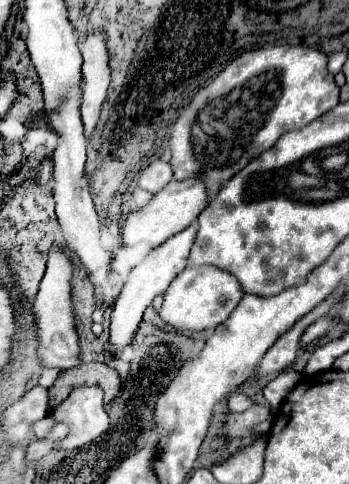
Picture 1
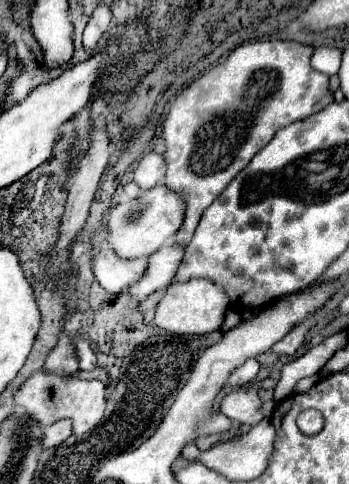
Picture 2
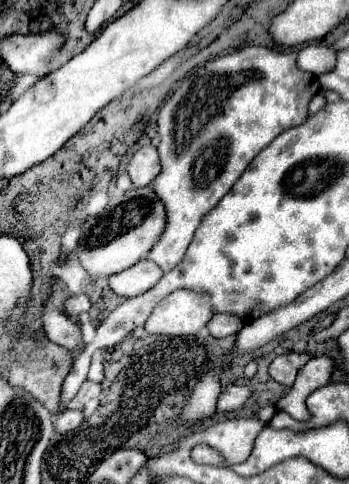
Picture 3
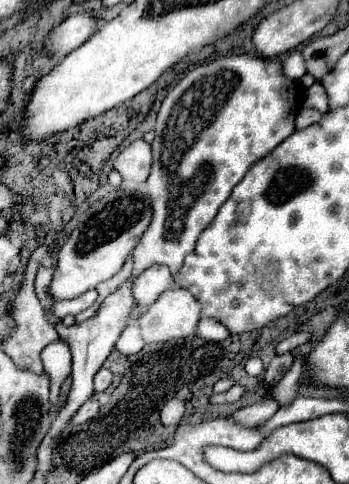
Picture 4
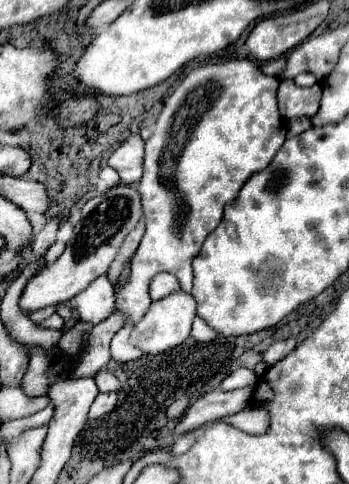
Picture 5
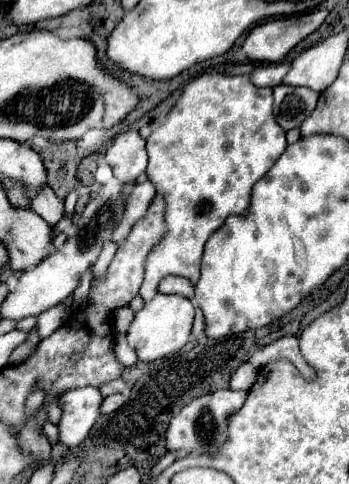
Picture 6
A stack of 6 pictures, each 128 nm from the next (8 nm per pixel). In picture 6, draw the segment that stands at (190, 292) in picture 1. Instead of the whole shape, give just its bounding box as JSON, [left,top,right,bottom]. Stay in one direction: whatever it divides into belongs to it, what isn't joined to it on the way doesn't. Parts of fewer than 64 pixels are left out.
[128,294,194,362]

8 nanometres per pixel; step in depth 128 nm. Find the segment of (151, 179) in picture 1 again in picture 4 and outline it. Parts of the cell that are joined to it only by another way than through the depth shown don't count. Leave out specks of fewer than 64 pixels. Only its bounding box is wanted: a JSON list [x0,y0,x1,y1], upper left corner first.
[114,138,152,184]

